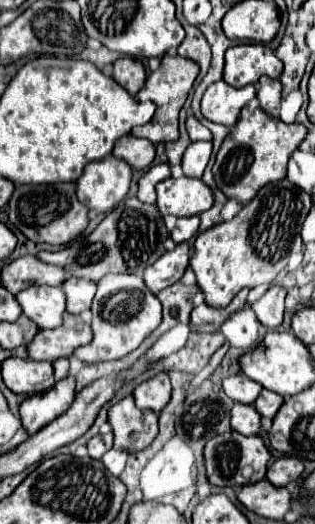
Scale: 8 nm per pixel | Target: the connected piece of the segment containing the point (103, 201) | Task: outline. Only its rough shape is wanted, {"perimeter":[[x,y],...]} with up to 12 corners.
{"perimeter":[[110,154],[84,168],[78,200],[110,212],[126,198],[132,168]]}

